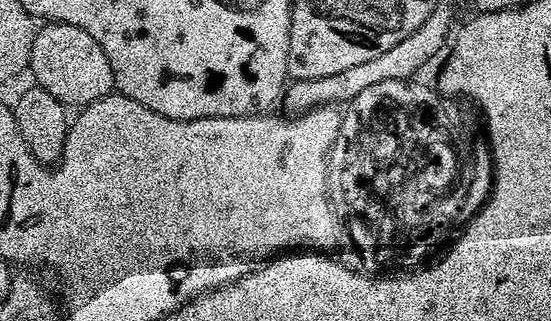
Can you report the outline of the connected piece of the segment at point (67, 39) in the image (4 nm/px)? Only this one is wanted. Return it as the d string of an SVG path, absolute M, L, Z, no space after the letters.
M44 25L37 30L31 74L36 74L35 82L46 89L69 109L83 109L94 103L103 103L116 91L116 78L106 61L106 53L90 33L77 27Z

